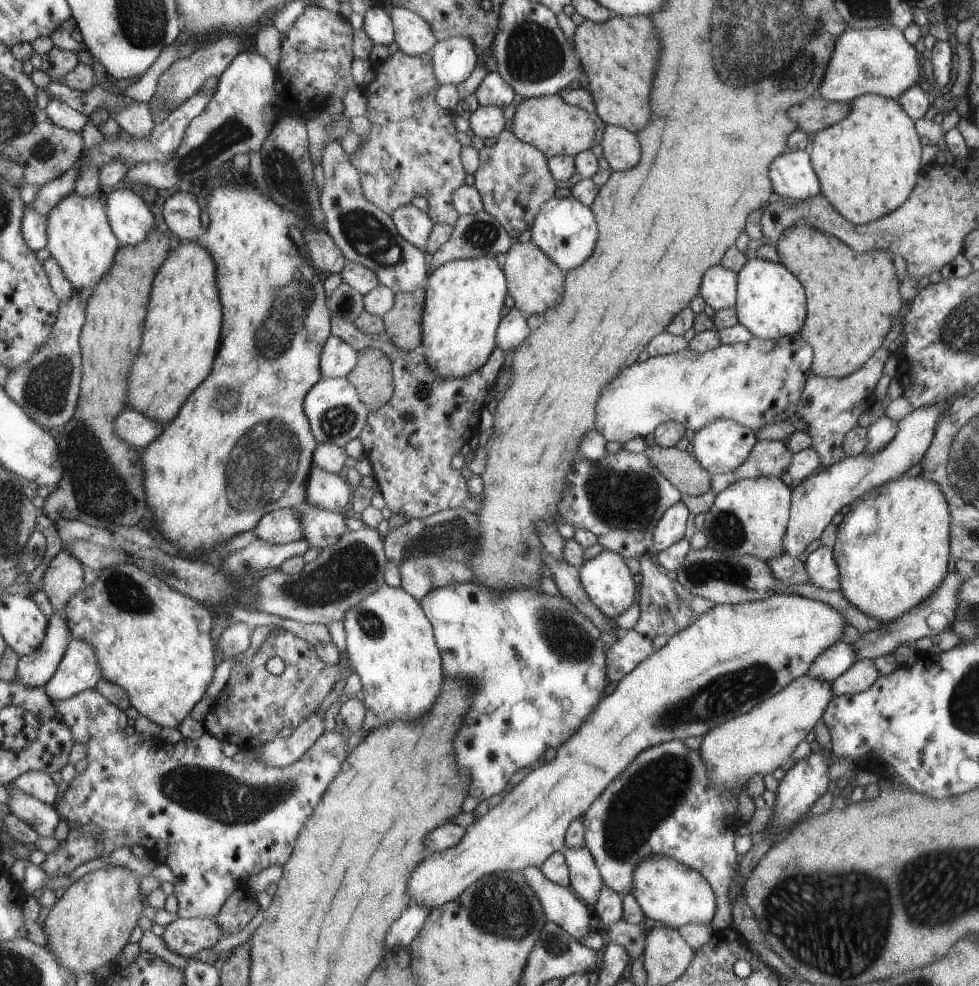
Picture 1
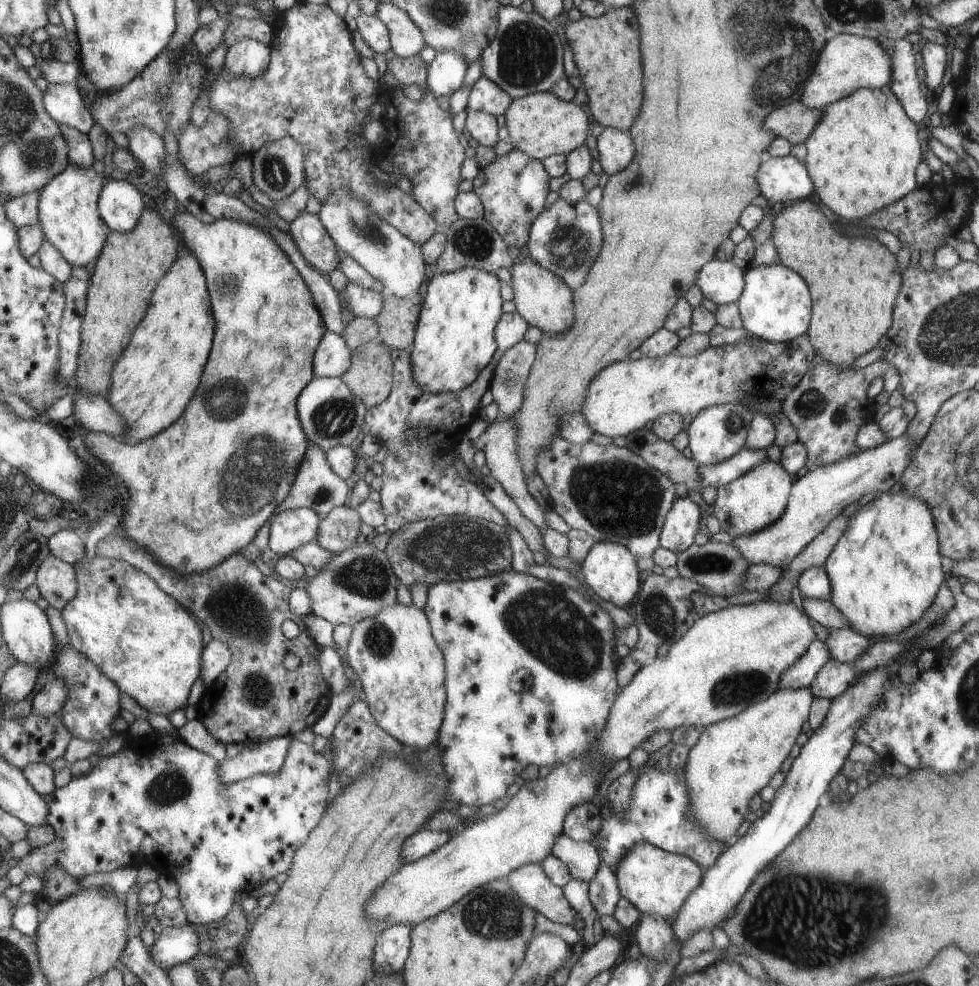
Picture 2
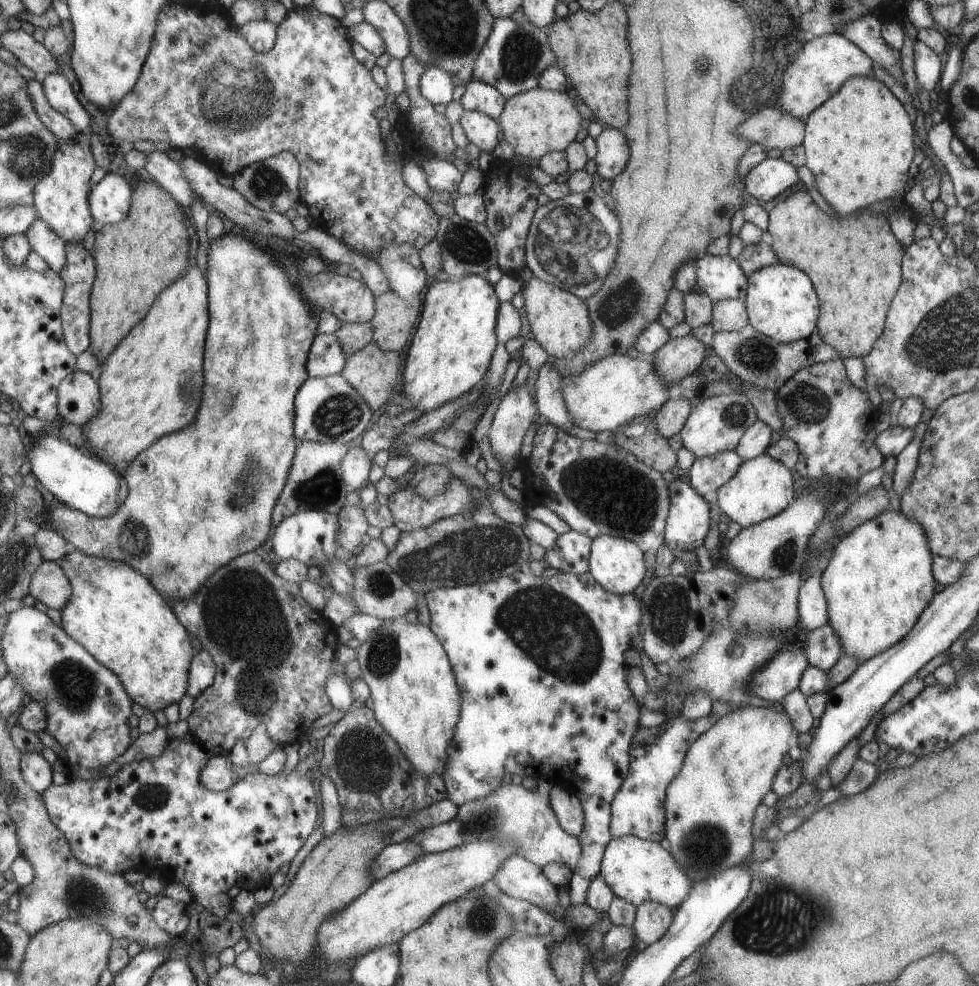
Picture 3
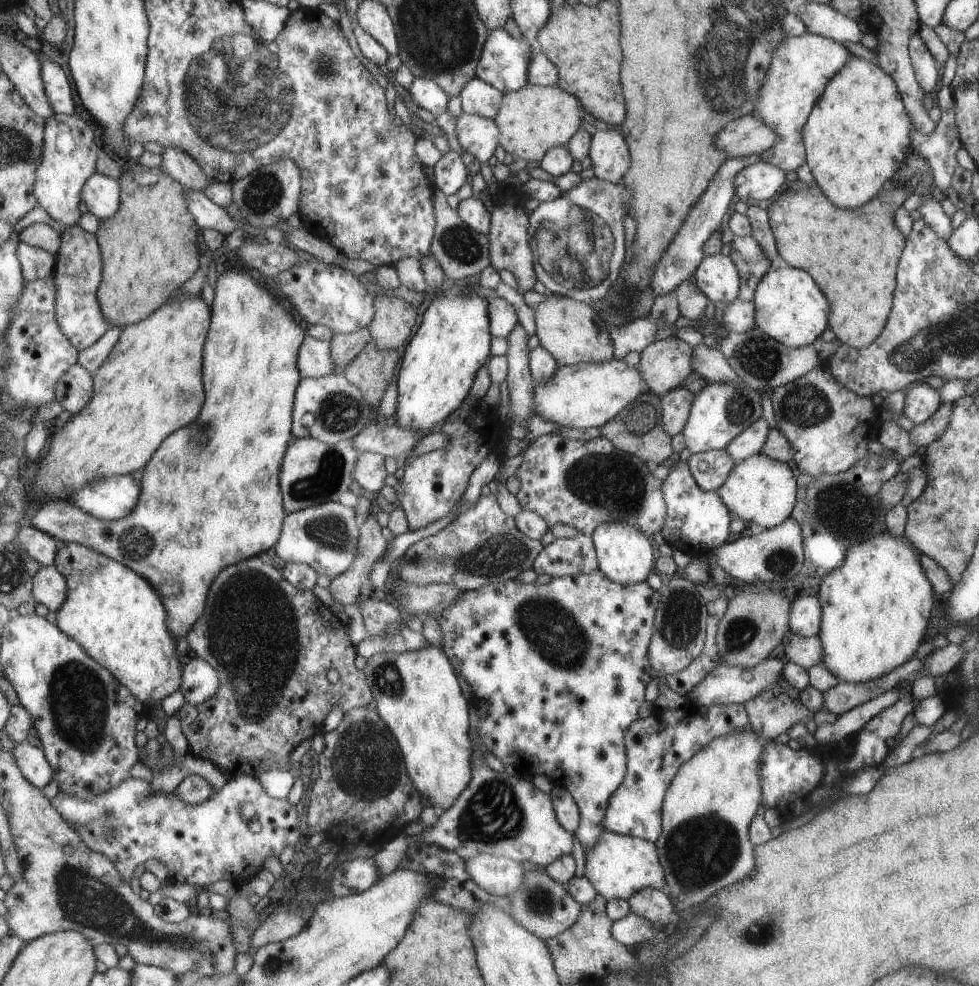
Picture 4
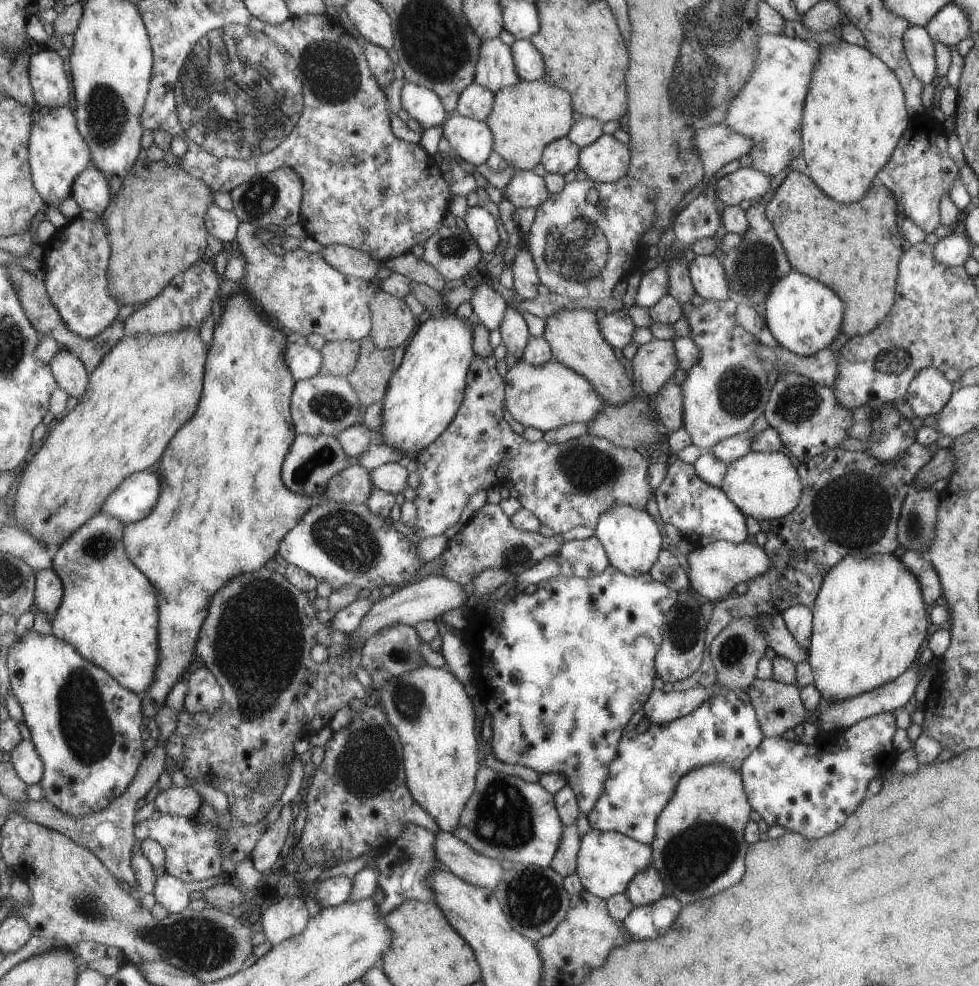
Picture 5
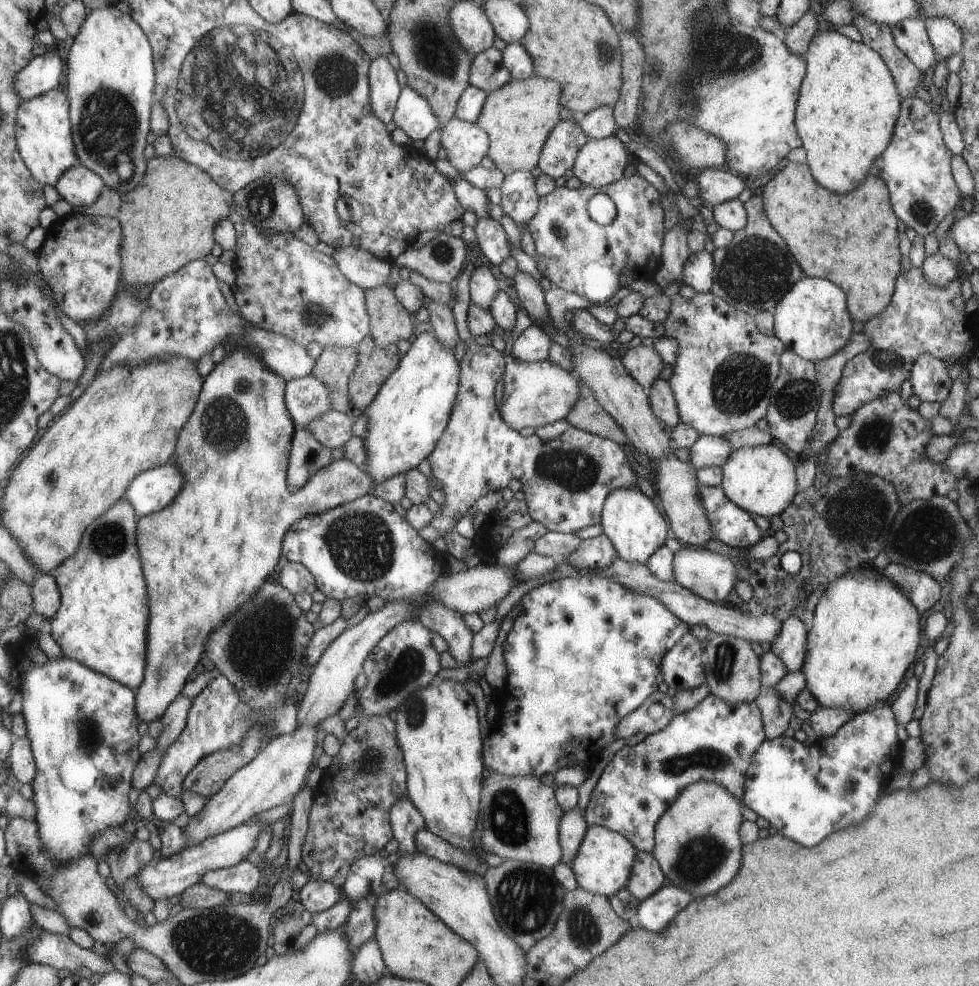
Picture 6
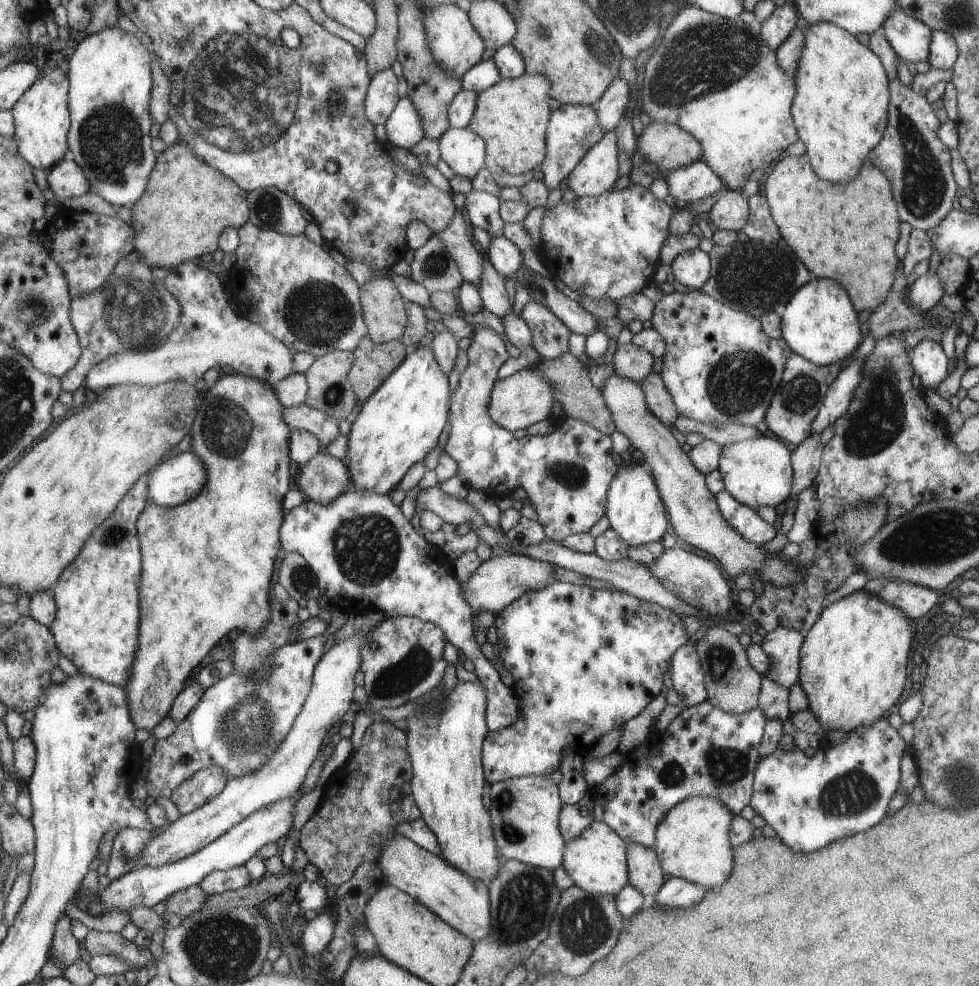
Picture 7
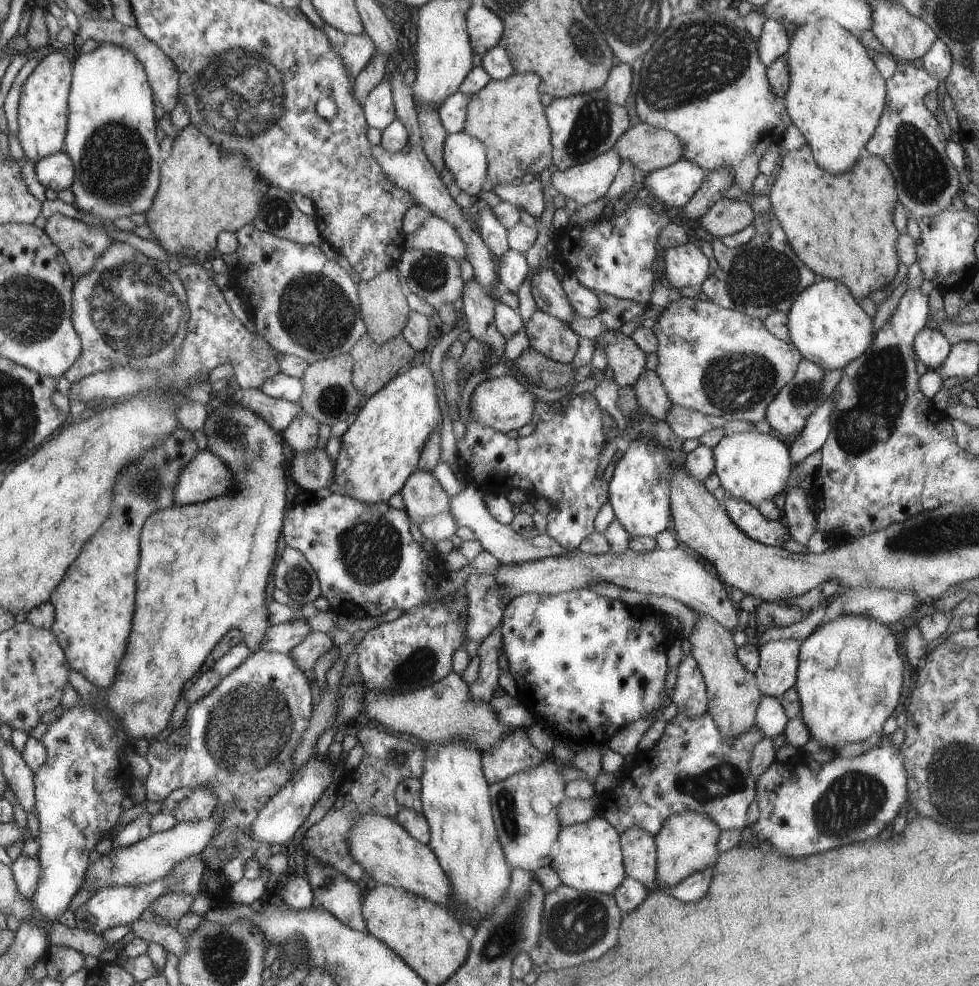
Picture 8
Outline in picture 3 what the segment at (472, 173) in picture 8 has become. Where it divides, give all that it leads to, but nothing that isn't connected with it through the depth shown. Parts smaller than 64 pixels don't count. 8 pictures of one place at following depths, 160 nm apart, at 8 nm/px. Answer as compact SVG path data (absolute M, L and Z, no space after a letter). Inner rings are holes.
M464 111L458 122L469 143L491 154L499 142L499 123L496 119L477 111Z

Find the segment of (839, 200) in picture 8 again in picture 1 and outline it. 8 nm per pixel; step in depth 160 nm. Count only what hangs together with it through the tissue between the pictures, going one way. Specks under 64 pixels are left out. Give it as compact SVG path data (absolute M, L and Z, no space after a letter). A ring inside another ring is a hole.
M797 221L776 240L778 262L788 267L804 287L809 298L809 318L804 318L803 328L798 332L812 346L811 372L820 377L841 378L863 366L863 363L881 346L893 316L899 312L897 276L891 264L891 256L883 250L869 250L857 254L840 239L822 233L807 221Z

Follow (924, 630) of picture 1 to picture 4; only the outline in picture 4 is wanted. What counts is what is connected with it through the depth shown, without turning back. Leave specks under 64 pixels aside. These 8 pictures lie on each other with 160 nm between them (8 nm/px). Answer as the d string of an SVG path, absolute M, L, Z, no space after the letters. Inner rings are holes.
M791 634L789 640L783 646L783 652L788 661L798 664L805 670L810 666L819 665L822 648L818 634L811 638Z

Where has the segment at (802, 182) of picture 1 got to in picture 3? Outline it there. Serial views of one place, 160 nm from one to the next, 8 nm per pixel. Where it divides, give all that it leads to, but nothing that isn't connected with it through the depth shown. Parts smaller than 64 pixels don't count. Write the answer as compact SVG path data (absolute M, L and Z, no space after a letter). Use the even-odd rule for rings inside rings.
M764 158L744 176L744 192L767 202L797 182L796 166L781 158Z

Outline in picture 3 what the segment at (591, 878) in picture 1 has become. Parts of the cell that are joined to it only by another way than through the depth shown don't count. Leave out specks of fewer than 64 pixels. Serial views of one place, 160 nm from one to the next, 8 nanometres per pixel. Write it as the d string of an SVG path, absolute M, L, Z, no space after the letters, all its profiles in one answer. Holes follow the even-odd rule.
M547 778L536 779L536 788L534 791L527 790L522 785L513 783L501 783L492 793L483 798L478 798L472 801L464 802L459 805L456 815L447 822L440 823L436 826L427 827L417 831L417 833L410 839L420 846L420 849L425 853L440 853L449 849L456 849L458 846L470 843L471 841L491 841L501 843L502 841L512 841L516 845L517 856L527 859L535 866L541 867L549 864L551 861L556 863L563 863L571 870L577 865L583 852L582 846L577 837L568 835L564 829L559 825L556 819L556 814L549 808L549 793L553 783L549 784Z

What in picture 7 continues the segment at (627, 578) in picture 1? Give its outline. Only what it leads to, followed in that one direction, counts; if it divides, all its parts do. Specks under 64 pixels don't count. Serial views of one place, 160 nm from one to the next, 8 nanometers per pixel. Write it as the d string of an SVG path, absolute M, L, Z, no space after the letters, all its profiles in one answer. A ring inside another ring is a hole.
M635 461L632 465L625 465L621 468L612 483L608 485L605 498L601 502L601 516L607 518L609 528L627 544L628 548L645 546L659 541L667 528L664 504L661 503L651 471Z

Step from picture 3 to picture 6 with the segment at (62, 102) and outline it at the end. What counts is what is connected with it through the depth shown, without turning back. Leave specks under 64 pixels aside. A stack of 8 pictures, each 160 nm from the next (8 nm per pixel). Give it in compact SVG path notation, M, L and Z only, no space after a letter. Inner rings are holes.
M45 52L37 55L23 69L20 70L14 82L14 89L24 100L41 96L49 89L61 87L63 74L63 60L57 52Z

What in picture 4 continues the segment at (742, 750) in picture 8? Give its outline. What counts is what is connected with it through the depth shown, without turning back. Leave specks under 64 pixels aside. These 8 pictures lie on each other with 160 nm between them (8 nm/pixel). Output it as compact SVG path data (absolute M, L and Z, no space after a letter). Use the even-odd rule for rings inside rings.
M687 701L674 710L654 709L649 717L636 719L624 734L627 772L620 786L608 798L603 828L620 835L631 835L655 844L661 832L660 814L664 794L677 769L715 737L750 728L742 704L697 706Z

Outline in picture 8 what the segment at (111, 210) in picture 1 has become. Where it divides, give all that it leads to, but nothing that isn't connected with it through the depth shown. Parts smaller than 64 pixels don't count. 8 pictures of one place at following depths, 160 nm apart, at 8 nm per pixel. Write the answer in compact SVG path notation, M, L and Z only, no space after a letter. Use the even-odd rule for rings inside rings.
M64 151L37 162L35 171L40 184L55 192L72 189L77 178L75 164Z

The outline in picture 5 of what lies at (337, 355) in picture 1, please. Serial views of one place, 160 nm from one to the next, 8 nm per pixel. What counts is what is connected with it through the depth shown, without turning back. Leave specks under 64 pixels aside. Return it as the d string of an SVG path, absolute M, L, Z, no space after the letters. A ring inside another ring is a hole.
M288 331L284 361L295 380L306 379L320 372L322 356L320 351L310 346L303 335Z

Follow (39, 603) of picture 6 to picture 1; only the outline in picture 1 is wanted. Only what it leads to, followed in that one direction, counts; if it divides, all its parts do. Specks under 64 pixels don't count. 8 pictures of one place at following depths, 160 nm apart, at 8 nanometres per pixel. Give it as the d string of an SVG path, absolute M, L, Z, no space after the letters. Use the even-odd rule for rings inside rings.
M61 550L45 569L42 577L43 590L57 613L63 615L69 599L85 587L83 565L75 555Z

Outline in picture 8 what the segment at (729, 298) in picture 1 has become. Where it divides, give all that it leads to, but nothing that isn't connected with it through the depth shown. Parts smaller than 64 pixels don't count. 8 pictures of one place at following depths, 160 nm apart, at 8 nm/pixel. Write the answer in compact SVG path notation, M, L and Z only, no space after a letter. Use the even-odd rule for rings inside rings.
M691 243L664 252L665 275L671 287L694 288L707 279L707 258Z

